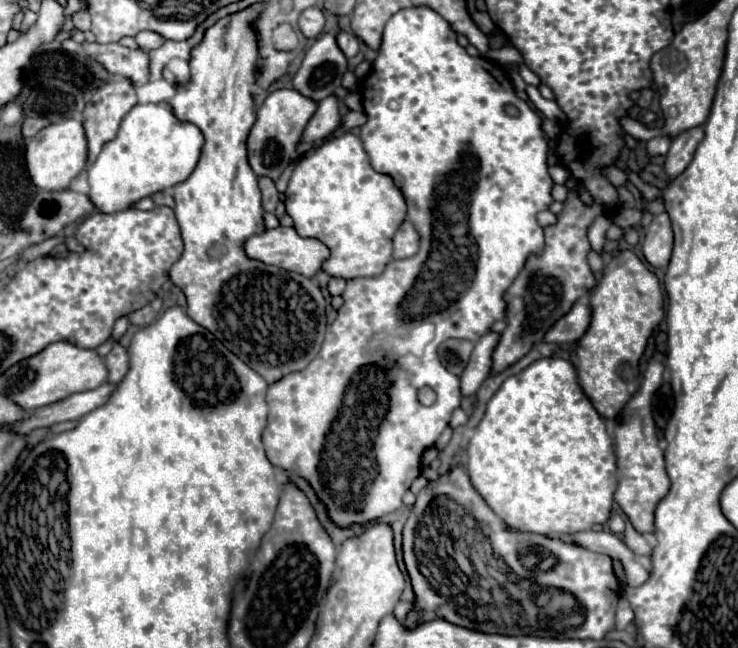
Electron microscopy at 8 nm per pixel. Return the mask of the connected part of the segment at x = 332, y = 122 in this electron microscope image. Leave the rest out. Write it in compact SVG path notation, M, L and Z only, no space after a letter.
M330 95L328 99L322 99L318 103L318 109L308 123L308 129L304 131L304 141L318 141L330 135L338 127L338 123L340 123L340 99L336 95Z

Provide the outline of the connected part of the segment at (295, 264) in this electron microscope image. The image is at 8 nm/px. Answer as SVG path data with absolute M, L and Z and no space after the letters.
M282 225L276 229L268 229L264 233L256 233L244 241L244 253L250 259L256 259L256 261L262 261L266 265L274 265L274 267L280 267L286 271L300 273L304 277L312 277L312 275L316 275L316 271L320 271L322 261L326 261L330 255L326 251L328 251L326 245L320 243L318 239L304 239L296 233L296 229L282 227Z

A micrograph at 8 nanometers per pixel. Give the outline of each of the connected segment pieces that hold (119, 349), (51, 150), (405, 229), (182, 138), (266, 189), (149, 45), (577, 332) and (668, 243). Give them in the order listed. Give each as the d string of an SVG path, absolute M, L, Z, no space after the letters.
M116 343L104 361L108 367L108 383L120 383L120 379L128 373L128 349Z
M64 119L40 129L26 143L26 169L36 187L46 191L62 191L86 167L86 135L76 119Z
M408 219L400 225L400 229L396 231L392 241L394 241L394 259L406 259L406 257L416 255L418 245L420 245L418 231L414 229L414 225Z
M136 105L122 121L116 139L102 147L102 153L88 169L90 201L100 213L128 209L136 201L182 183L196 167L204 137L192 123L178 121L166 105Z
M260 177L258 183L260 183L260 191L262 191L262 207L264 207L264 211L274 213L274 209L278 205L278 191L276 191L274 183L270 179L266 179L266 177Z
M142 31L142 33L138 33L134 39L136 39L136 43L140 45L140 49L144 49L144 51L158 49L158 47L164 43L164 37L160 37L160 35L154 33L154 31Z
M580 297L572 311L568 315L564 315L544 337L544 341L552 341L552 343L570 343L570 341L578 341L580 335L584 335L584 331L588 331L588 297Z
M660 213L652 219L650 227L646 229L642 251L646 261L652 267L664 269L670 263L672 255L672 227L670 227L670 217L666 213Z

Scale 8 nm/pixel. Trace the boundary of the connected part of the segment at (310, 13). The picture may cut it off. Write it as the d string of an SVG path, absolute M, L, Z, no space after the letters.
M310 7L300 15L298 27L306 37L318 37L322 33L322 29L324 29L324 23L326 23L324 13L320 9L316 9L316 7Z

